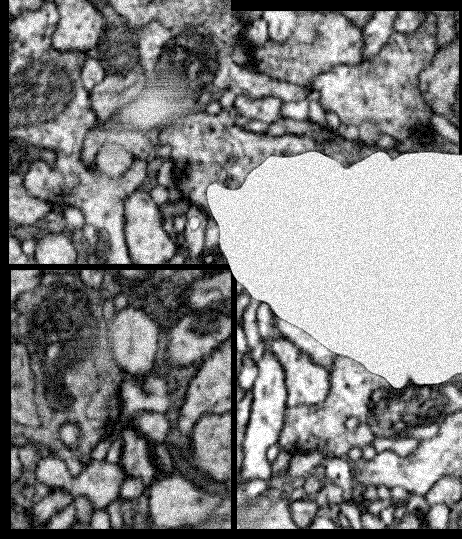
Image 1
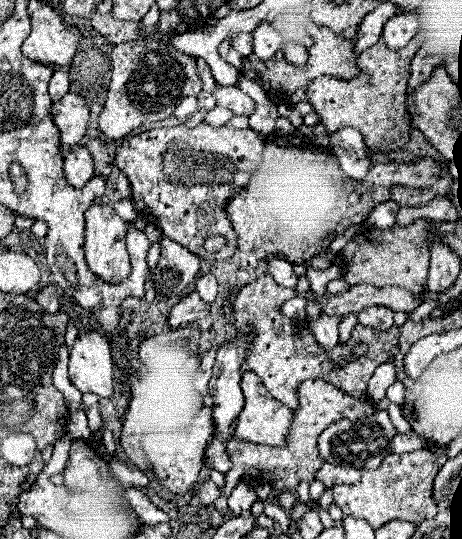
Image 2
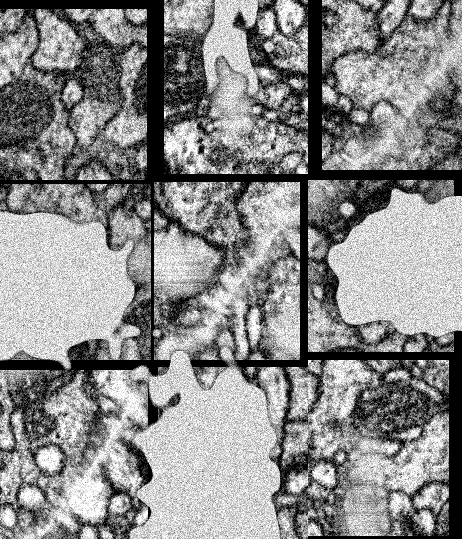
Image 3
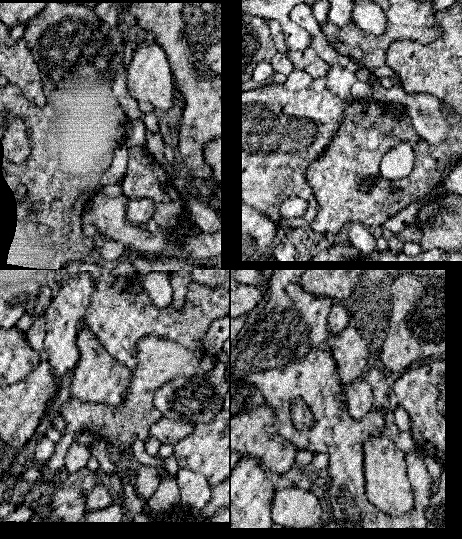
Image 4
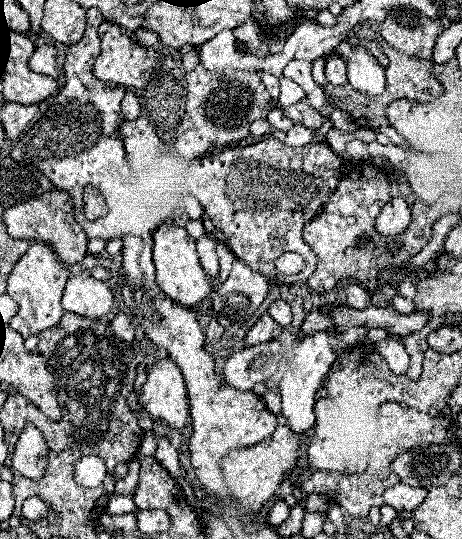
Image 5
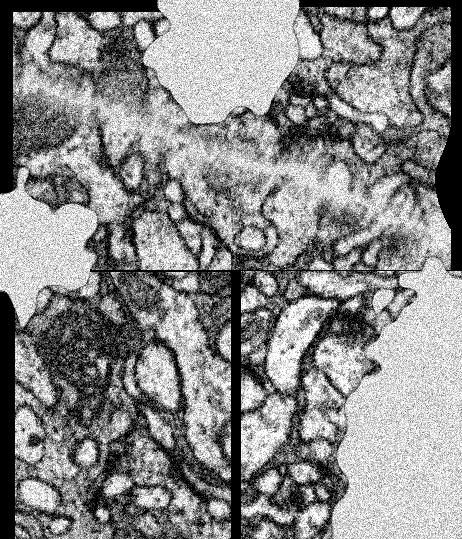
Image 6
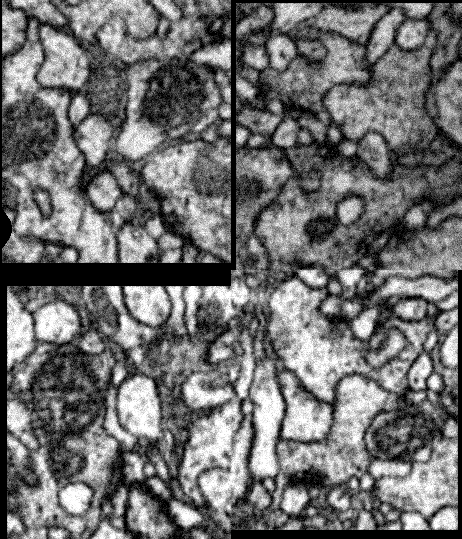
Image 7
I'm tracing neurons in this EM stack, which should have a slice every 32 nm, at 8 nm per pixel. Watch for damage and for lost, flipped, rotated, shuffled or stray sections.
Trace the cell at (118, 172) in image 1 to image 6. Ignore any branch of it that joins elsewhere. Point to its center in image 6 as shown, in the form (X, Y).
(131, 171)

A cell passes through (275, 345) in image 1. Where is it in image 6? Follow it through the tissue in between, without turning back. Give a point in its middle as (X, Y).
(327, 416)

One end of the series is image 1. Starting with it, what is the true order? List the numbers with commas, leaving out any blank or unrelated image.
1, 3, 7, 2, 4, 5, 6

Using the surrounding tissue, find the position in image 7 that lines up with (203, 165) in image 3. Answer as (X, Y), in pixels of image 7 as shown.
(196, 191)

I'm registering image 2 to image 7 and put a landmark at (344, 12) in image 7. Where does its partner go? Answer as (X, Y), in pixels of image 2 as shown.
(332, 4)

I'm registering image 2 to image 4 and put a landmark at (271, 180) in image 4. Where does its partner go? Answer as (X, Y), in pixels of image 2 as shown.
(194, 215)

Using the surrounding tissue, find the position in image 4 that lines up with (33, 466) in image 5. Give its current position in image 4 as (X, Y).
(21, 155)

